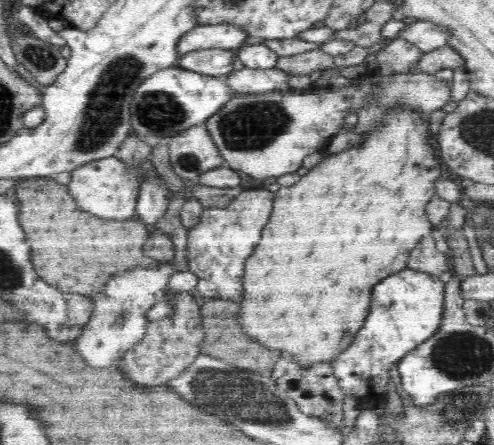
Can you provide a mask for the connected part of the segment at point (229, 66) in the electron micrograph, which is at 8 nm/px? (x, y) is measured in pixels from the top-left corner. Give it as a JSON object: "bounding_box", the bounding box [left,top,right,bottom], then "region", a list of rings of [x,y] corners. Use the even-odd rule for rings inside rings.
{"bounding_box":[176,49,234,77],"region":[[[200,49],[181,55],[176,66],[198,74],[224,77],[234,70],[232,49]]]}

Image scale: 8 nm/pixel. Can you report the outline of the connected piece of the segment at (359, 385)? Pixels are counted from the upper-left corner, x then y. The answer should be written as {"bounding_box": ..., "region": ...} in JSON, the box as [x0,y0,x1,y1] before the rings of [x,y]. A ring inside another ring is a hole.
{"bounding_box":[330,268,445,398],"region":[[[408,268],[402,270],[402,272],[391,274],[388,278],[380,281],[380,284],[374,286],[371,309],[364,326],[360,327],[360,331],[356,334],[354,342],[348,346],[348,349],[344,350],[342,354],[338,354],[330,363],[334,375],[336,375],[336,380],[347,396],[382,398],[382,396],[388,394],[392,387],[388,383],[390,369],[397,367],[398,362],[406,354],[412,353],[412,350],[415,350],[418,345],[428,341],[439,332],[444,310],[445,288],[445,278]]]}

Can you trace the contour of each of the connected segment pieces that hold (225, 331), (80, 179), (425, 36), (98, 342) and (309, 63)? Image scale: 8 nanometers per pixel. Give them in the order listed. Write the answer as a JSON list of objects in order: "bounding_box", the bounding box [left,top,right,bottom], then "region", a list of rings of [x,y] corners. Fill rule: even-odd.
[{"bounding_box":[200,298,284,375],"region":[[[206,298],[204,304],[200,304],[200,318],[205,333],[201,354],[222,360],[240,369],[267,375],[274,370],[276,362],[284,355],[276,350],[268,350],[254,338],[248,337],[241,328],[238,314],[240,314],[240,305],[230,300]]]},{"bounding_box":[68,156,141,220],"region":[[[118,156],[100,158],[78,166],[71,171],[71,180],[68,186],[70,194],[76,198],[82,210],[106,220],[126,220],[136,214],[141,179]]]},{"bounding_box":[397,19,449,53],"region":[[[418,19],[403,28],[402,32],[399,32],[397,36],[404,38],[414,46],[418,46],[423,53],[427,53],[446,44],[449,30],[441,28],[441,26],[432,22]]]},{"bounding_box":[76,263,175,368],"region":[[[159,263],[156,268],[134,268],[112,276],[100,294],[92,294],[94,308],[90,322],[82,326],[76,338],[76,350],[88,366],[108,368],[144,339],[150,322],[144,314],[157,302],[164,301],[164,290],[175,271],[170,263]]]},{"bounding_box":[276,49,333,75],"region":[[[322,49],[302,52],[294,56],[280,56],[276,68],[291,75],[309,75],[311,72],[329,69],[333,66],[333,56]]]}]

